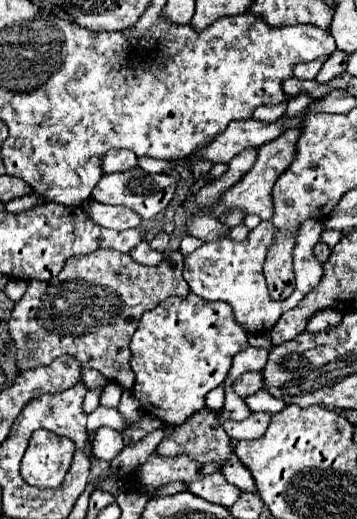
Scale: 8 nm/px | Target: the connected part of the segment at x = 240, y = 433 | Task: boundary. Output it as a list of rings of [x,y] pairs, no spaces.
[[[222,409],[213,412],[220,425],[226,430],[226,434],[228,434],[230,438],[236,438],[236,440],[256,440],[256,438],[260,438],[260,436],[266,432],[268,422],[270,422],[270,420],[268,420],[268,418],[270,418],[268,414],[262,414],[262,416],[266,418],[266,422],[264,422],[264,420],[256,420],[256,414],[248,416],[248,418],[242,420],[242,422],[232,422],[232,420],[221,420]]]

